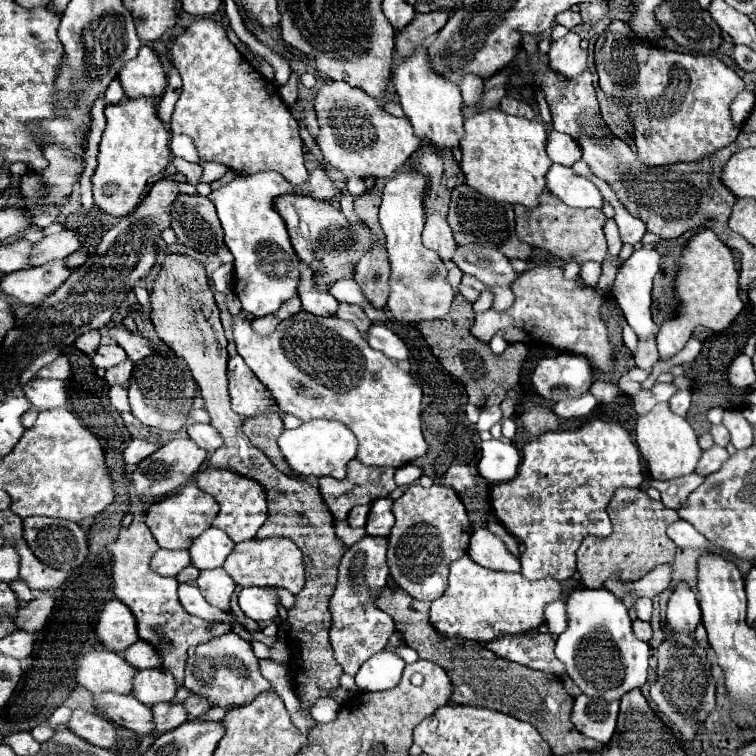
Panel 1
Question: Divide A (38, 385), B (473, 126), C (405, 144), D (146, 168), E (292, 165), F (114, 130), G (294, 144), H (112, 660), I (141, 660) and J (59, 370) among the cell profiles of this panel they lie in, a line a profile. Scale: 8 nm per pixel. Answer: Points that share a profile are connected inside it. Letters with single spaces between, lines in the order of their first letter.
A
B
C
D F
E G
H
I
J

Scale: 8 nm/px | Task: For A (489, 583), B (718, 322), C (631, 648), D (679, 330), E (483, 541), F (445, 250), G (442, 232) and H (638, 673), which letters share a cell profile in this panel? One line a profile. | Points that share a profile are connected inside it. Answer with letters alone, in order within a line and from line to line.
A
B D
C H
E
F G

